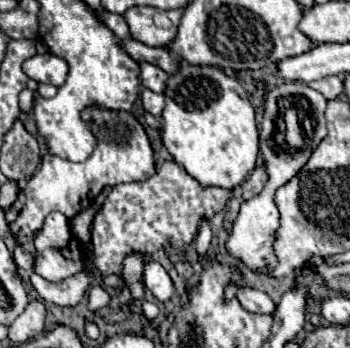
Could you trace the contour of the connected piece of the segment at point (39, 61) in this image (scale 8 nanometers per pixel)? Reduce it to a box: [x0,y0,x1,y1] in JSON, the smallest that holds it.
[22,54,68,86]

